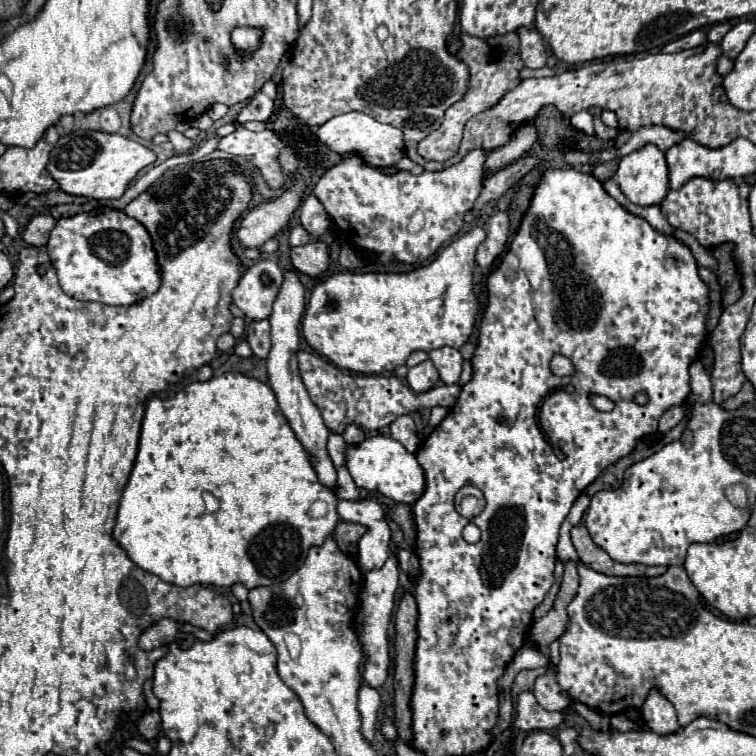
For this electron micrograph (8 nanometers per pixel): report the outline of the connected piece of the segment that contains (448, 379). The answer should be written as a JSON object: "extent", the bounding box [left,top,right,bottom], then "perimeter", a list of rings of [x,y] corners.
{"extent":[430,346,462,384],"perimeter":[[[450,346],[430,352],[430,360],[438,368],[438,374],[444,384],[458,384],[462,372],[462,354]]]}

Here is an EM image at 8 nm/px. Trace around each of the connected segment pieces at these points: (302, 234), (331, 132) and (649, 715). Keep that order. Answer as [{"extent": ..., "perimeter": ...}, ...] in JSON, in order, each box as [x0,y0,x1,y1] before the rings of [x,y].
[{"extent":[290,226,310,246],"perimeter":[[[294,226],[290,230],[290,244],[292,246],[302,246],[302,244],[308,244],[308,242],[310,242],[310,234],[302,226]]]},{"extent":[316,112,404,168],"perimeter":[[[348,112],[348,114],[340,114],[330,118],[326,124],[322,124],[316,132],[318,140],[324,142],[332,152],[340,154],[340,156],[348,156],[348,154],[360,154],[362,160],[368,166],[374,168],[386,168],[386,166],[394,166],[402,156],[404,156],[404,142],[402,142],[402,132],[390,124],[382,124],[378,120],[374,120],[368,114],[362,112]]]},{"extent":[642,688,680,734],"perimeter":[[[652,688],[648,692],[648,696],[642,704],[642,718],[648,724],[648,728],[658,734],[668,734],[668,732],[680,730],[672,702],[666,700],[658,688]]]}]

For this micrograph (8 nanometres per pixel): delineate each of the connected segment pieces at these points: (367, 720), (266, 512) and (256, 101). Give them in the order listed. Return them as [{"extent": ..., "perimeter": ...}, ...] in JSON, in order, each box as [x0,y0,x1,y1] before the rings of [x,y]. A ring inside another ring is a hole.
[{"extent":[358,686,380,742],"perimeter":[[[362,686],[360,696],[358,696],[358,712],[362,718],[360,732],[368,742],[372,742],[374,734],[376,734],[376,710],[378,710],[378,706],[380,706],[378,692],[370,686]]]},{"extent":[114,372,338,588],"perimeter":[[[234,372],[208,382],[192,382],[174,398],[152,398],[148,402],[138,456],[114,526],[114,540],[128,552],[134,564],[168,584],[210,584],[222,588],[230,588],[236,582],[242,582],[246,588],[272,586],[284,582],[302,566],[308,548],[320,546],[338,522],[336,496],[330,488],[318,484],[308,454],[304,456],[302,444],[278,412],[276,394],[268,384]],[[206,490],[220,502],[220,510],[214,514],[204,514],[202,492]]]},{"extent":[234,80,276,122],"perimeter":[[[270,80],[262,90],[254,94],[254,98],[248,100],[248,104],[240,110],[240,114],[234,118],[236,122],[248,122],[248,120],[268,120],[274,112],[276,102],[276,84]]]}]

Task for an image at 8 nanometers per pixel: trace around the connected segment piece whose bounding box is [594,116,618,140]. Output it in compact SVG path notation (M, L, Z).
M594 116L594 128L596 128L596 136L602 138L602 140L612 140L612 138L618 134L616 128L608 128L608 126L604 126L602 120L600 120L600 116Z

